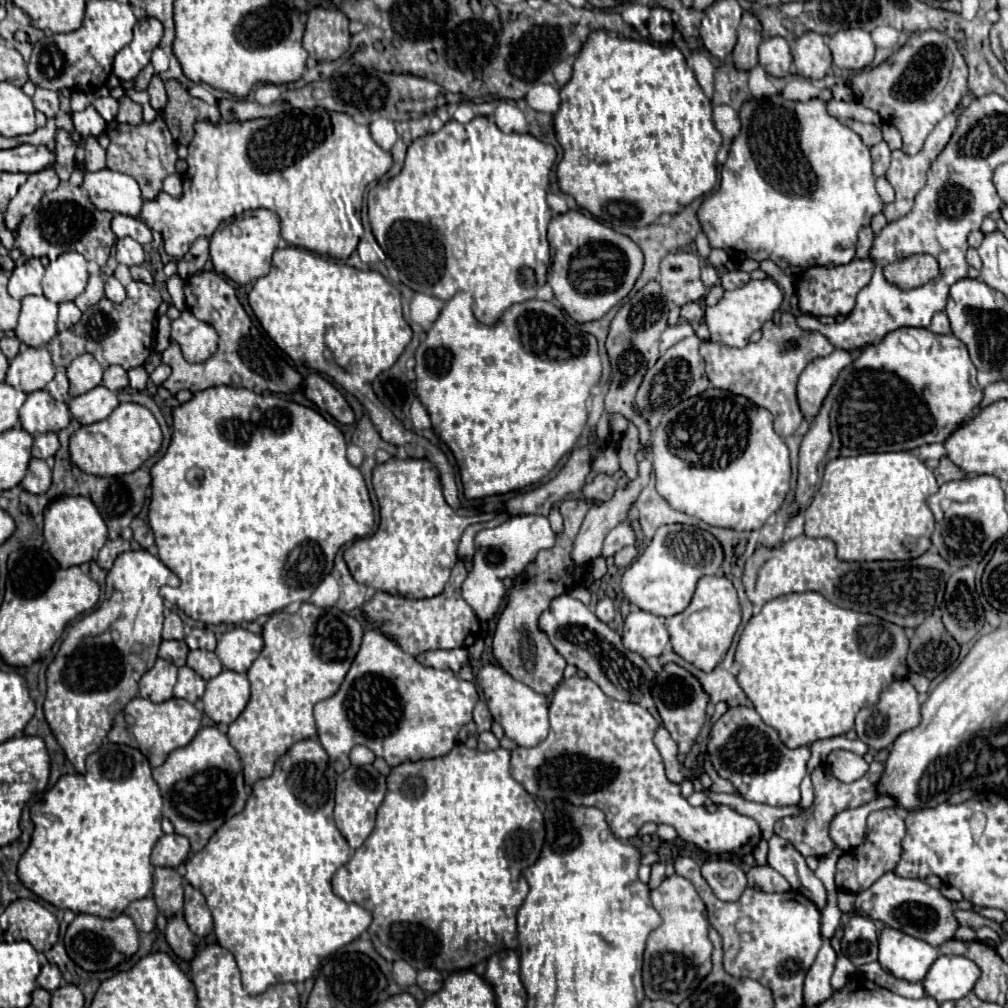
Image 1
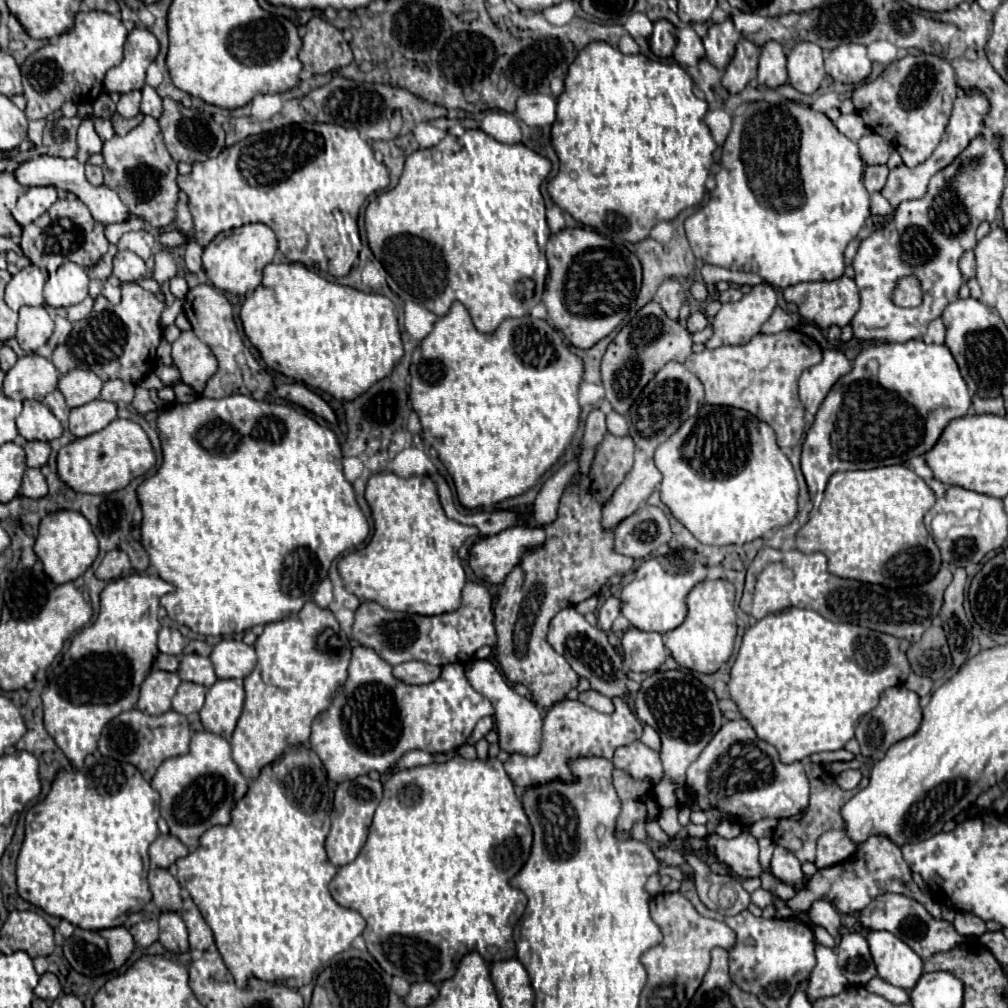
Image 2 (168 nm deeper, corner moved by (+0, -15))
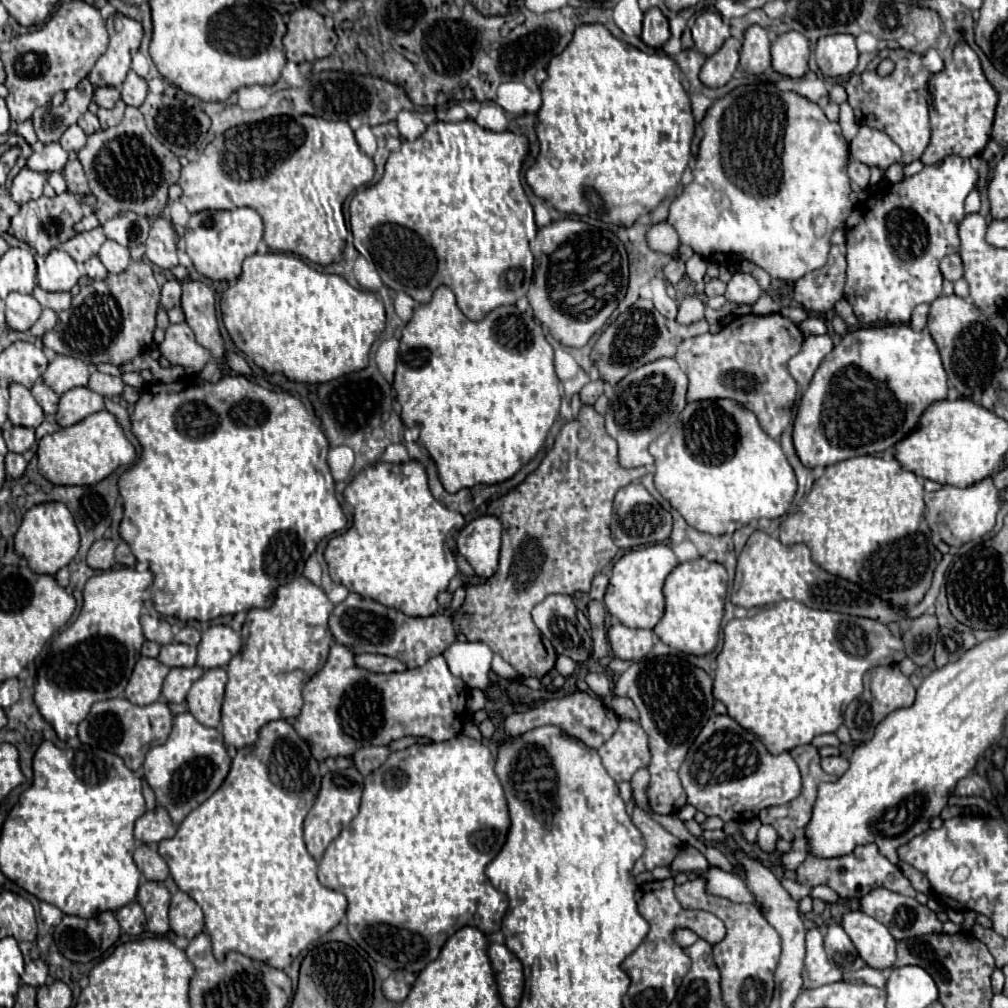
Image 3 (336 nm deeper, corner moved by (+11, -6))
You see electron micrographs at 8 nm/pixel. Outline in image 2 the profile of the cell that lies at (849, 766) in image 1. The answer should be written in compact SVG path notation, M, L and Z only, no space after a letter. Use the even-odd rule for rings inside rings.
M844 770L842 774L836 776L836 784L840 784L840 788L844 788L844 790L852 790L858 786L860 778L862 778L860 770Z

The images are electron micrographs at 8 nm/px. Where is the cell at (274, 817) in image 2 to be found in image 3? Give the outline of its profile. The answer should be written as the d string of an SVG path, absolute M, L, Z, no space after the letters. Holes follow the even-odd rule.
M271 721L267 723L261 731L259 731L259 739L257 743L253 743L249 749L243 747L237 751L233 763L231 763L231 771L225 779L225 783L197 809L193 809L183 823L179 825L179 831L175 833L175 837L169 841L161 841L159 843L159 855L167 861L169 865L169 873L175 879L177 887L181 891L185 891L189 897L193 897L201 907L203 907L204 915L204 931L211 935L211 943L213 943L213 955L217 961L223 961L227 953L237 951L249 959L257 959L263 963L269 963L271 967L277 969L287 969L291 965L291 961L303 951L307 949L313 941L317 941L319 937L323 937L325 933L329 933L333 927L337 927L343 919L343 915L347 913L347 899L345 895L337 895L333 889L323 887L317 881L317 861L309 855L305 841L303 841L303 821L305 815L309 813L311 799L317 799L317 791L321 787L321 773L319 773L319 763L313 759L309 745L295 733L295 729L291 727L291 723L287 721Z

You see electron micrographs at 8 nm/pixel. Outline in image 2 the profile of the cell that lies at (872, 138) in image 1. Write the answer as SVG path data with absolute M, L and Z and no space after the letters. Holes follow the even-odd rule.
M874 132L862 136L858 146L860 146L860 156L868 166L886 164L892 150L892 144L888 144L888 140L884 140L880 134L874 134Z

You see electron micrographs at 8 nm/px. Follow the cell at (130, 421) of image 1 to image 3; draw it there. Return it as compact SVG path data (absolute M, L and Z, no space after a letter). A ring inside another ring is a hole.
M103 409L71 427L45 435L39 441L37 457L39 473L53 485L95 485L103 481L109 473L113 473L117 467L133 463L137 453L127 435L123 433L121 425L117 423L115 415Z

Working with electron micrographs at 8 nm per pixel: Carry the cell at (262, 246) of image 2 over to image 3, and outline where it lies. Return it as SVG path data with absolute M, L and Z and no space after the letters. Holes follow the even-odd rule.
M243 207L243 209L233 209L233 211L201 211L191 215L185 231L185 251L193 261L193 267L213 279L213 281L235 281L241 275L241 263L245 257L257 253L257 245L263 239L263 221L255 209Z

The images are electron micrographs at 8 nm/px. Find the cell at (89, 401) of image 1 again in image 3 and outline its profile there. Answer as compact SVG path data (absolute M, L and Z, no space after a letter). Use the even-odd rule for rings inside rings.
M75 387L61 395L59 409L55 413L55 421L61 427L71 427L101 409L103 409L101 395L97 395L95 391L89 391L87 387Z

